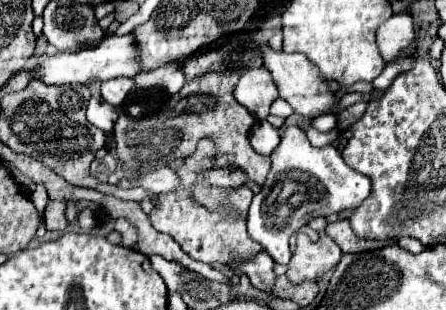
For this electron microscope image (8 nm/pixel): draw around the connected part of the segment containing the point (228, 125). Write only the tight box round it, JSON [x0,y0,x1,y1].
[113,73,271,185]

